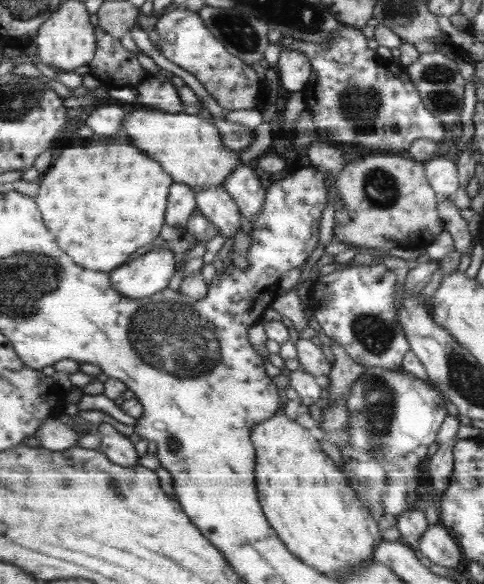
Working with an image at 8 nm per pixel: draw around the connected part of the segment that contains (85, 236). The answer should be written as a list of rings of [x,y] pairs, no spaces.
[[[98,140],[86,146],[70,146],[62,150],[46,174],[41,174],[36,202],[40,202],[40,210],[44,210],[48,230],[60,238],[60,246],[64,246],[72,262],[90,270],[110,272],[127,264],[128,256],[140,246],[150,244],[165,226],[165,210],[174,179],[162,168],[162,164],[150,160],[150,156],[130,144]]]

